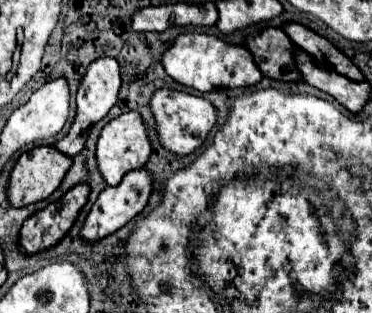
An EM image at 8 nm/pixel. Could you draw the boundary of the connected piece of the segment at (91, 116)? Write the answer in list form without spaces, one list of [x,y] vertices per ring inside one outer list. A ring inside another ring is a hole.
[[[101,57],[97,61],[93,61],[79,85],[79,91],[77,91],[77,115],[75,115],[75,121],[69,129],[69,133],[59,139],[55,143],[55,149],[61,151],[63,155],[67,157],[75,157],[83,147],[85,147],[85,139],[83,133],[93,127],[97,121],[101,121],[109,109],[115,105],[117,101],[117,93],[119,93],[119,87],[121,87],[121,77],[119,77],[119,63],[113,59],[113,57]]]

